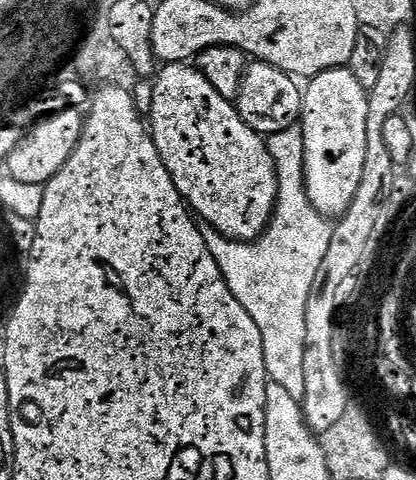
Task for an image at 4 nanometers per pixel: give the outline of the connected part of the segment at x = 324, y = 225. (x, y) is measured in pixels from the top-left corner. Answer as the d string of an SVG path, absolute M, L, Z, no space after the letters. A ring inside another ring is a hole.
M296 127L266 138L267 150L275 160L279 180L279 202L267 232L255 241L232 241L217 230L203 229L203 238L221 267L229 291L249 311L257 331L261 331L267 376L285 391L306 395L306 305L313 281L331 243L332 222L318 213L305 187L305 147L303 130Z

